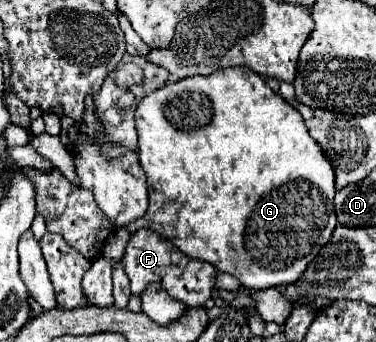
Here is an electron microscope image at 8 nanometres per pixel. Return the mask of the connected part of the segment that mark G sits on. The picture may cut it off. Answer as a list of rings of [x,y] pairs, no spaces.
[[[237,66],[229,70],[225,68],[225,70],[215,70],[209,76],[191,76],[179,82],[169,82],[167,86],[155,90],[153,94],[145,96],[139,102],[135,110],[135,122],[137,122],[137,134],[139,134],[139,162],[143,172],[147,174],[147,186],[149,186],[149,208],[143,218],[125,226],[131,234],[135,230],[149,228],[157,232],[159,236],[171,240],[183,254],[191,258],[199,258],[203,262],[211,262],[219,272],[227,272],[235,276],[241,282],[241,286],[247,286],[249,290],[285,286],[289,282],[299,280],[299,276],[307,268],[307,262],[311,262],[331,238],[337,226],[335,204],[333,204],[333,198],[337,192],[335,170],[331,162],[327,162],[323,148],[309,136],[301,114],[289,102],[285,102],[277,92],[273,92],[265,84],[265,80],[259,74],[255,74],[251,68],[247,66]]]

